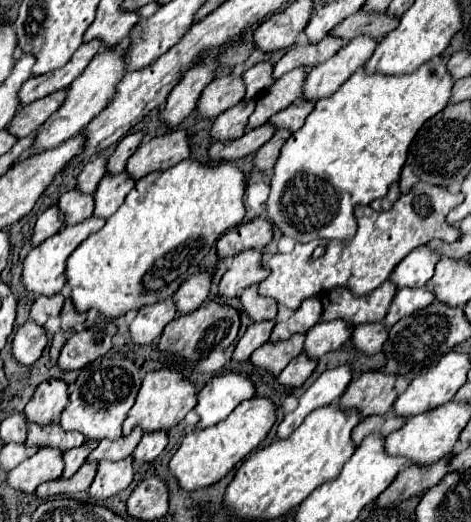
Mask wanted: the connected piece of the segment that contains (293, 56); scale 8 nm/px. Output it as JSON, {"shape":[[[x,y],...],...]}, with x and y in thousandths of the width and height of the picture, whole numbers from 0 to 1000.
{"shape":[[[690,71],[690,79],[677,79],[673,86],[622,86],[580,128],[580,151],[597,151],[605,140],[631,128],[669,128],[699,109],[707,109],[724,94],[728,79],[715,79],[711,71]]]}

